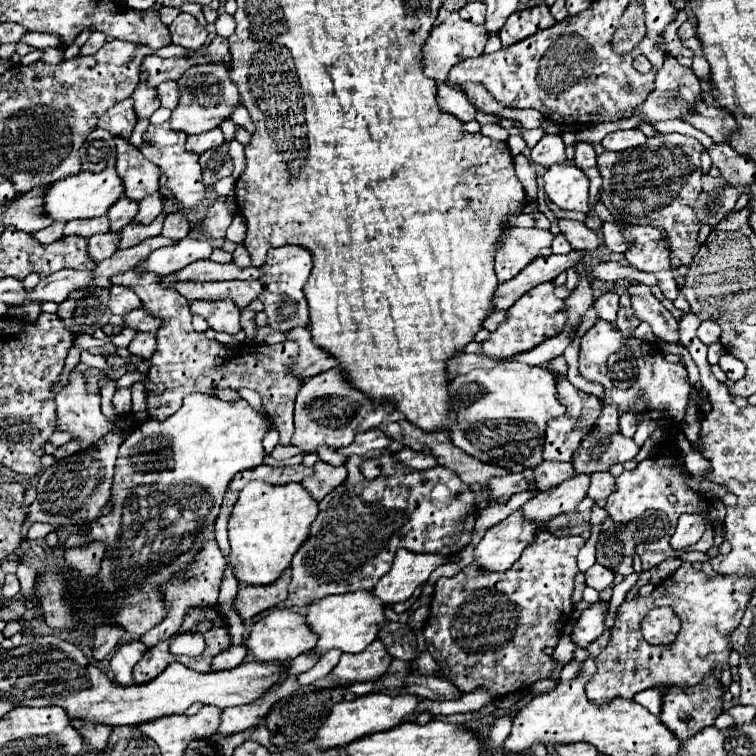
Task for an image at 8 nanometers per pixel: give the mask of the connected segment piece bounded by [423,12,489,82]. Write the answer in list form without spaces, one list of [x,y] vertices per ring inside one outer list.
[[[457,12],[449,14],[449,18],[443,24],[433,28],[433,32],[431,32],[431,36],[429,36],[429,40],[427,40],[425,48],[423,48],[423,54],[425,54],[423,56],[423,68],[425,68],[427,76],[431,76],[437,82],[445,82],[449,70],[457,62],[463,62],[467,58],[477,58],[477,56],[483,54],[487,38],[489,38],[489,34],[487,34],[485,26],[471,24],[471,22],[463,20]]]

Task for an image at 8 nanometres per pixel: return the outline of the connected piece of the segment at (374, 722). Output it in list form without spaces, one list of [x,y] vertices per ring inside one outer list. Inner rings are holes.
[[[367,694],[361,698],[355,698],[353,702],[339,702],[333,706],[333,710],[329,712],[325,724],[319,728],[319,732],[315,734],[315,744],[319,750],[341,750],[347,748],[351,742],[367,736],[367,734],[375,734],[375,732],[385,732],[391,730],[393,726],[397,726],[401,722],[401,718],[409,716],[415,712],[419,704],[417,696],[411,694],[399,694],[399,696],[387,696],[387,694]]]

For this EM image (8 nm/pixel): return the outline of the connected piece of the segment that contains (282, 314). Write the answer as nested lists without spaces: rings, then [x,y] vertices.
[[[281,246],[273,248],[267,254],[267,262],[263,266],[265,276],[261,278],[267,288],[259,296],[259,300],[265,304],[265,314],[269,316],[269,326],[275,330],[293,330],[297,326],[305,326],[309,322],[309,310],[307,310],[307,300],[303,296],[303,286],[311,274],[313,262],[311,262],[311,252],[303,246]]]

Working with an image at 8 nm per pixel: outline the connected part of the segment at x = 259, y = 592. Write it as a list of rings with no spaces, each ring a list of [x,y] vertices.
[[[287,570],[275,584],[269,584],[267,588],[259,588],[259,586],[239,588],[239,594],[235,598],[235,608],[239,610],[239,616],[243,620],[249,620],[249,618],[285,602],[289,582],[291,582],[291,576]]]

